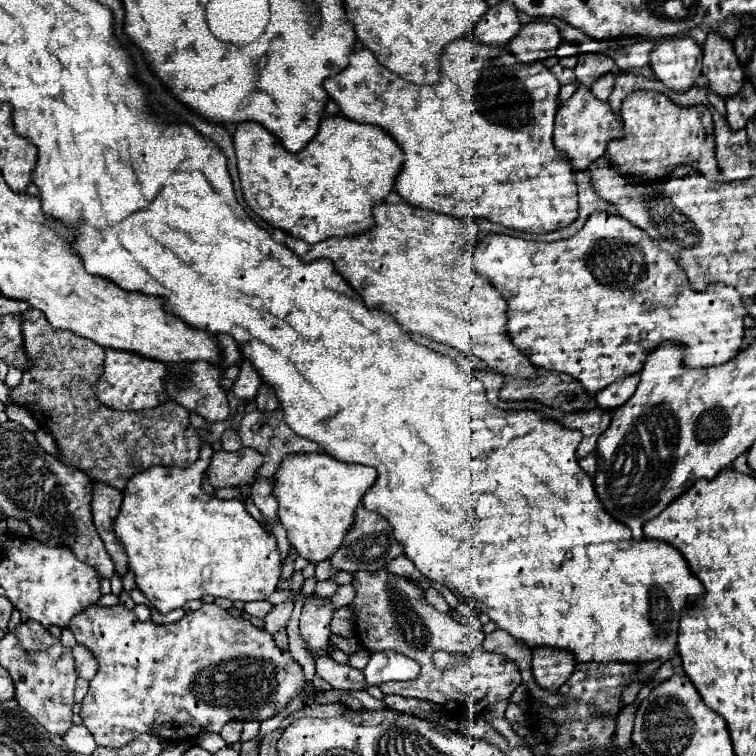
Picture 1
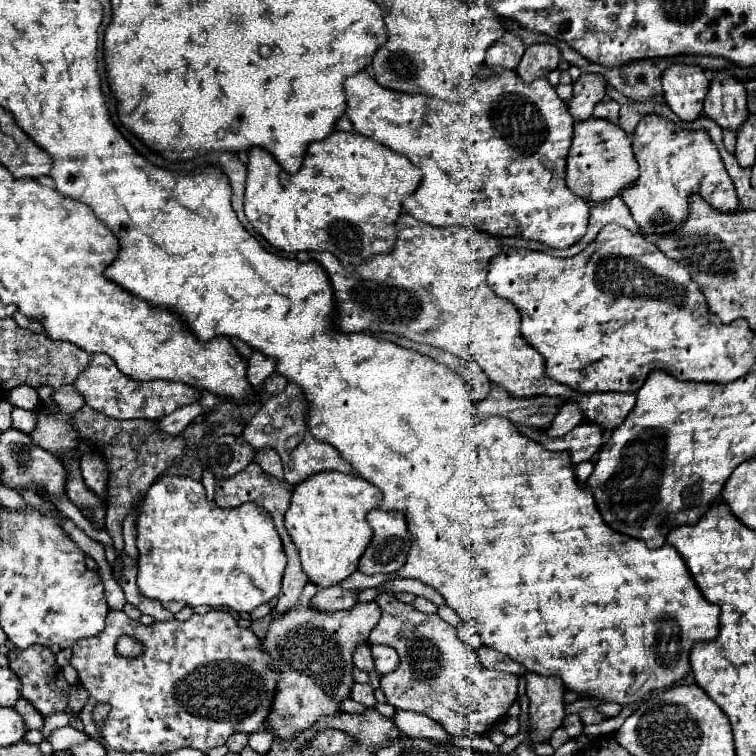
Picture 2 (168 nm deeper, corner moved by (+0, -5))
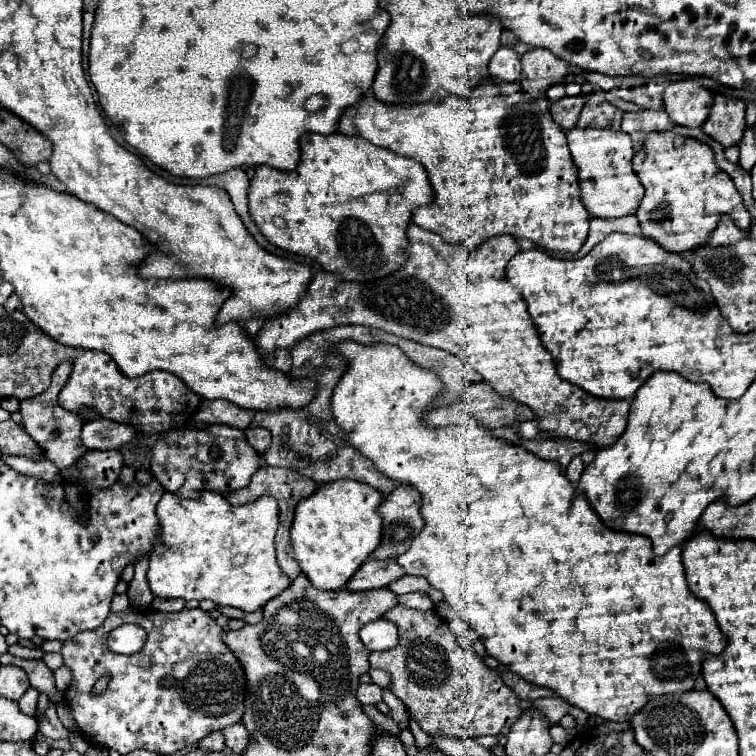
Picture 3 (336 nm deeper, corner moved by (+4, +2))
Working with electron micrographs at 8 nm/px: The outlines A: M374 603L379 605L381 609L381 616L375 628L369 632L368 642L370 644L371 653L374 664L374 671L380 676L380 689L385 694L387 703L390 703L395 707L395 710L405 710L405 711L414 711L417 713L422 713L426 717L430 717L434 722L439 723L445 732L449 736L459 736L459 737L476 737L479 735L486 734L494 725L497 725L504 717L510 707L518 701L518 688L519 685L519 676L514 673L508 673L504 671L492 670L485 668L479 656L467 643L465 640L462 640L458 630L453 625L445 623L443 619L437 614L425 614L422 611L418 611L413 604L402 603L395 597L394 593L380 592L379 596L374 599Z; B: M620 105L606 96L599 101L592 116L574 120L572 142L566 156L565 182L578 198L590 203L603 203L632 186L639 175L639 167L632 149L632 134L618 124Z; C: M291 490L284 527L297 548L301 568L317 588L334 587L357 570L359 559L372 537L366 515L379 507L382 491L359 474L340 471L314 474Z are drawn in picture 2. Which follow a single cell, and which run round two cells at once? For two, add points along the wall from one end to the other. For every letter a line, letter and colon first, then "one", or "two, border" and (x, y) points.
A: two, border (370, 644), (387, 644), (398, 654), (398, 666), (391, 672), (380, 676)
B: two, border (591, 116), (606, 118), (617, 124)
C: one

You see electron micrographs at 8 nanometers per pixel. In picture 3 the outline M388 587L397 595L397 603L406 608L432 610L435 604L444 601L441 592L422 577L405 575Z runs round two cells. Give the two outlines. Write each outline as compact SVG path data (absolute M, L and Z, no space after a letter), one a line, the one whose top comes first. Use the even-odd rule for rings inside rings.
M405 575L399 578L399 580L395 580L395 582L388 587L395 595L413 592L427 594L427 596L431 598L431 601L434 602L434 605L444 601L444 596L441 596L441 592L433 588L426 578L422 577Z
M420 592L397 595L397 603L410 609L424 611L434 609L434 602L431 601L431 598Z

